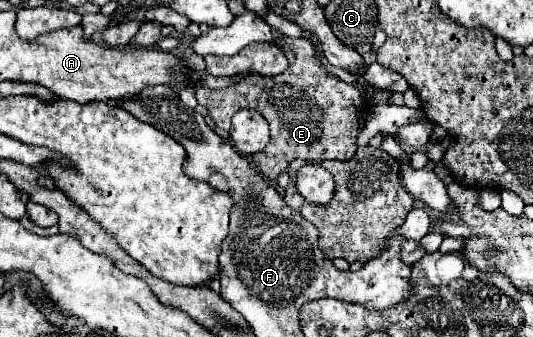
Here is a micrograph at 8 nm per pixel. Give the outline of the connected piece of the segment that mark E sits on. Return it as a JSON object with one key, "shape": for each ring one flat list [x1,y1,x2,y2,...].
{"shape":[[278,35,272,43,280,49,290,49,296,57,284,73,272,77,248,73,228,89,196,89,198,103,208,109,208,115,220,129,230,127,230,119,238,109,248,107,260,111,270,125,270,141,264,151,252,159,262,175,272,181,276,181,278,173,288,169,292,159,314,163,326,159,352,159,356,153,356,137,364,127,364,123,361,123,362,107,352,106,366,105,359,91,332,77,324,67,318,65,310,41]]}

